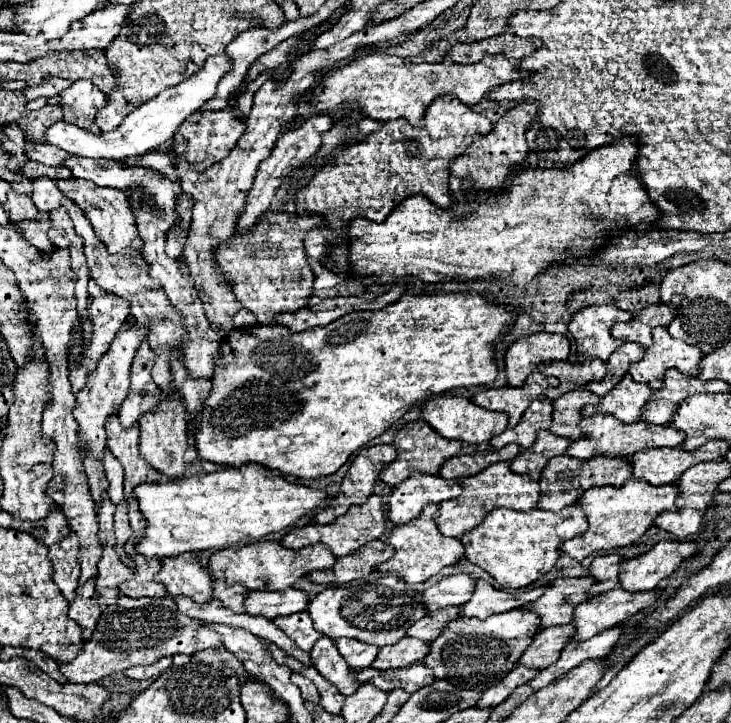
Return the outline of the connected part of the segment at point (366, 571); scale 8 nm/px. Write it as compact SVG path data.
M373 540L371 544L365 544L357 552L351 552L349 556L337 558L331 568L315 570L309 576L309 580L317 584L347 584L351 580L359 580L363 576L369 576L375 570L375 564L387 562L393 554L393 548L381 540Z

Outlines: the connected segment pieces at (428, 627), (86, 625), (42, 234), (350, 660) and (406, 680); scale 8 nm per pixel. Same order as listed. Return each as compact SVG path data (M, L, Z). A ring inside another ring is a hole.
M451 606L451 608L445 608L445 610L437 610L437 612L431 612L429 616L425 616L423 620L415 622L411 628L409 628L409 636L415 636L415 638L421 638L421 640L435 640L441 630L453 622L453 620L459 620L461 618L461 606Z
M91 578L83 586L77 588L77 598L73 600L73 604L69 608L69 616L83 630L83 640L89 640L95 626L97 626L97 620L99 620L99 614L101 614L97 598L99 596L95 592L95 578Z
M23 220L17 224L17 232L37 250L47 252L51 248L51 242L47 238L47 230L49 230L51 222L49 220Z
M337 638L335 640L341 656L347 660L347 664L355 670L361 670L361 668L369 668L371 662L377 658L379 654L379 646L375 644L365 644L365 642L359 642L359 640L353 640L353 638Z
M415 662L411 666L405 668L397 668L397 670L385 670L381 676L373 676L371 684L375 684L381 690L395 690L395 688L403 688L405 692L417 692L429 684L435 682L435 676L431 672L431 668L427 668L423 662Z

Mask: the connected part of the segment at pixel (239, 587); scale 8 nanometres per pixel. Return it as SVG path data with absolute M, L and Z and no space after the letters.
M215 580L215 596L217 600L223 602L225 608L231 608L235 614L245 612L245 596L247 588L243 584L225 584L223 580Z

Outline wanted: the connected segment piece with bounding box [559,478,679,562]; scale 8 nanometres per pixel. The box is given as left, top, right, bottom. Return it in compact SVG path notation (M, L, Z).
M631 478L625 486L595 486L589 488L587 492L583 492L583 496L577 500L577 504L583 508L589 528L587 532L563 542L559 546L559 550L567 556L571 556L573 560L581 562L583 558L591 556L591 554L603 554L603 552L611 552L619 546L631 546L635 544L645 532L647 528L653 524L655 516L667 508L673 508L673 502L679 494L677 486L651 486L645 480L637 480Z

